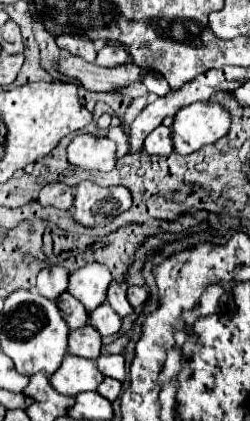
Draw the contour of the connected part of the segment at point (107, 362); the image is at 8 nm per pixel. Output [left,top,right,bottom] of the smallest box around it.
[97,355,125,381]

